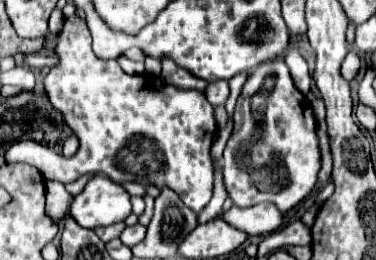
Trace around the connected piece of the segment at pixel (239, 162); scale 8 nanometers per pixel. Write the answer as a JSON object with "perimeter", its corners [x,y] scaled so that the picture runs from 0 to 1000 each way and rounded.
{"perimeter":[[[753,223],[684,254],[641,338],[620,508],[593,585],[609,762],[641,800],[721,777],[747,815],[769,815],[827,738],[848,646],[854,592],[827,392],[785,338]]]}

